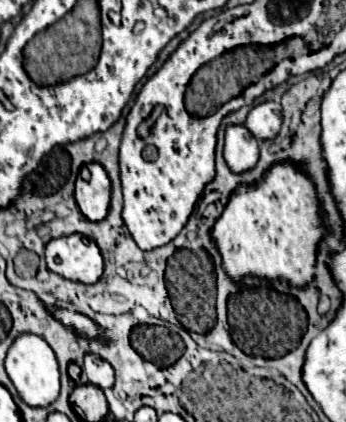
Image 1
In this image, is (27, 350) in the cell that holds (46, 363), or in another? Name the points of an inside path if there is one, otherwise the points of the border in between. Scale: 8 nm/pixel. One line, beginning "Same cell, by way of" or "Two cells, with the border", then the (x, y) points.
Same cell, by way of (37, 358)

